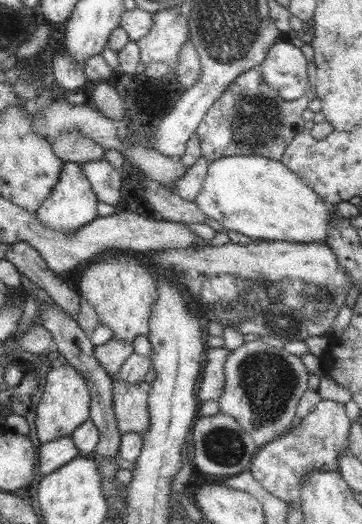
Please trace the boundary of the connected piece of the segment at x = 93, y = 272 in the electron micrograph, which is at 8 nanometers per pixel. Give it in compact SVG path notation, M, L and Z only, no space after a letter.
M125 252L101 254L86 264L86 268L79 278L78 287L80 296L83 296L96 312L99 324L105 324L112 330L111 339L119 339L131 343L135 336L148 335L148 318L151 316L152 302L158 296L155 294L155 284L153 284L151 272L137 258L125 256Z

